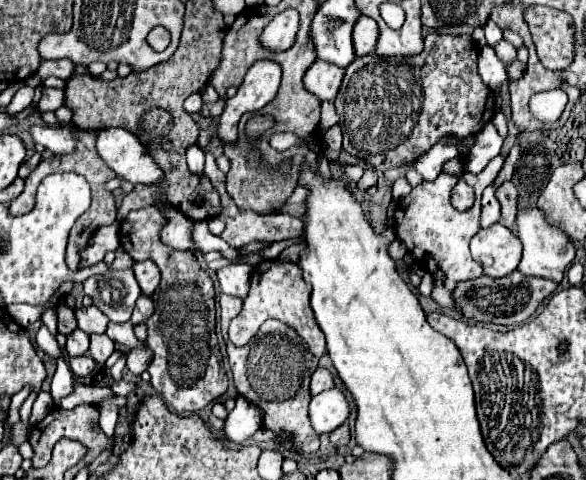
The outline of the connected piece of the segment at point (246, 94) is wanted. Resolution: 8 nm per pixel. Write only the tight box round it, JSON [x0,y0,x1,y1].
[218,59,282,143]

